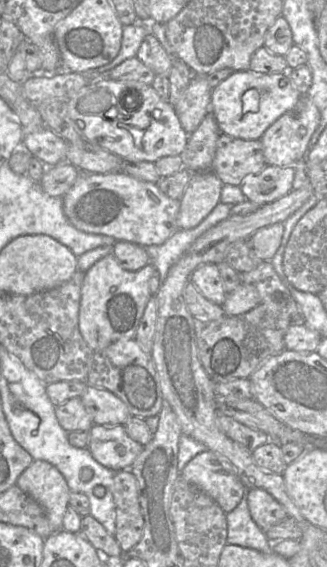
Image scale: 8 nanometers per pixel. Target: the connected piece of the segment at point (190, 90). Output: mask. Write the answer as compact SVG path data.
M194 75L188 88L183 93L178 103L174 106L177 117L186 133L191 134L194 132L206 114L211 111L211 95L212 88L207 80L207 76Z

